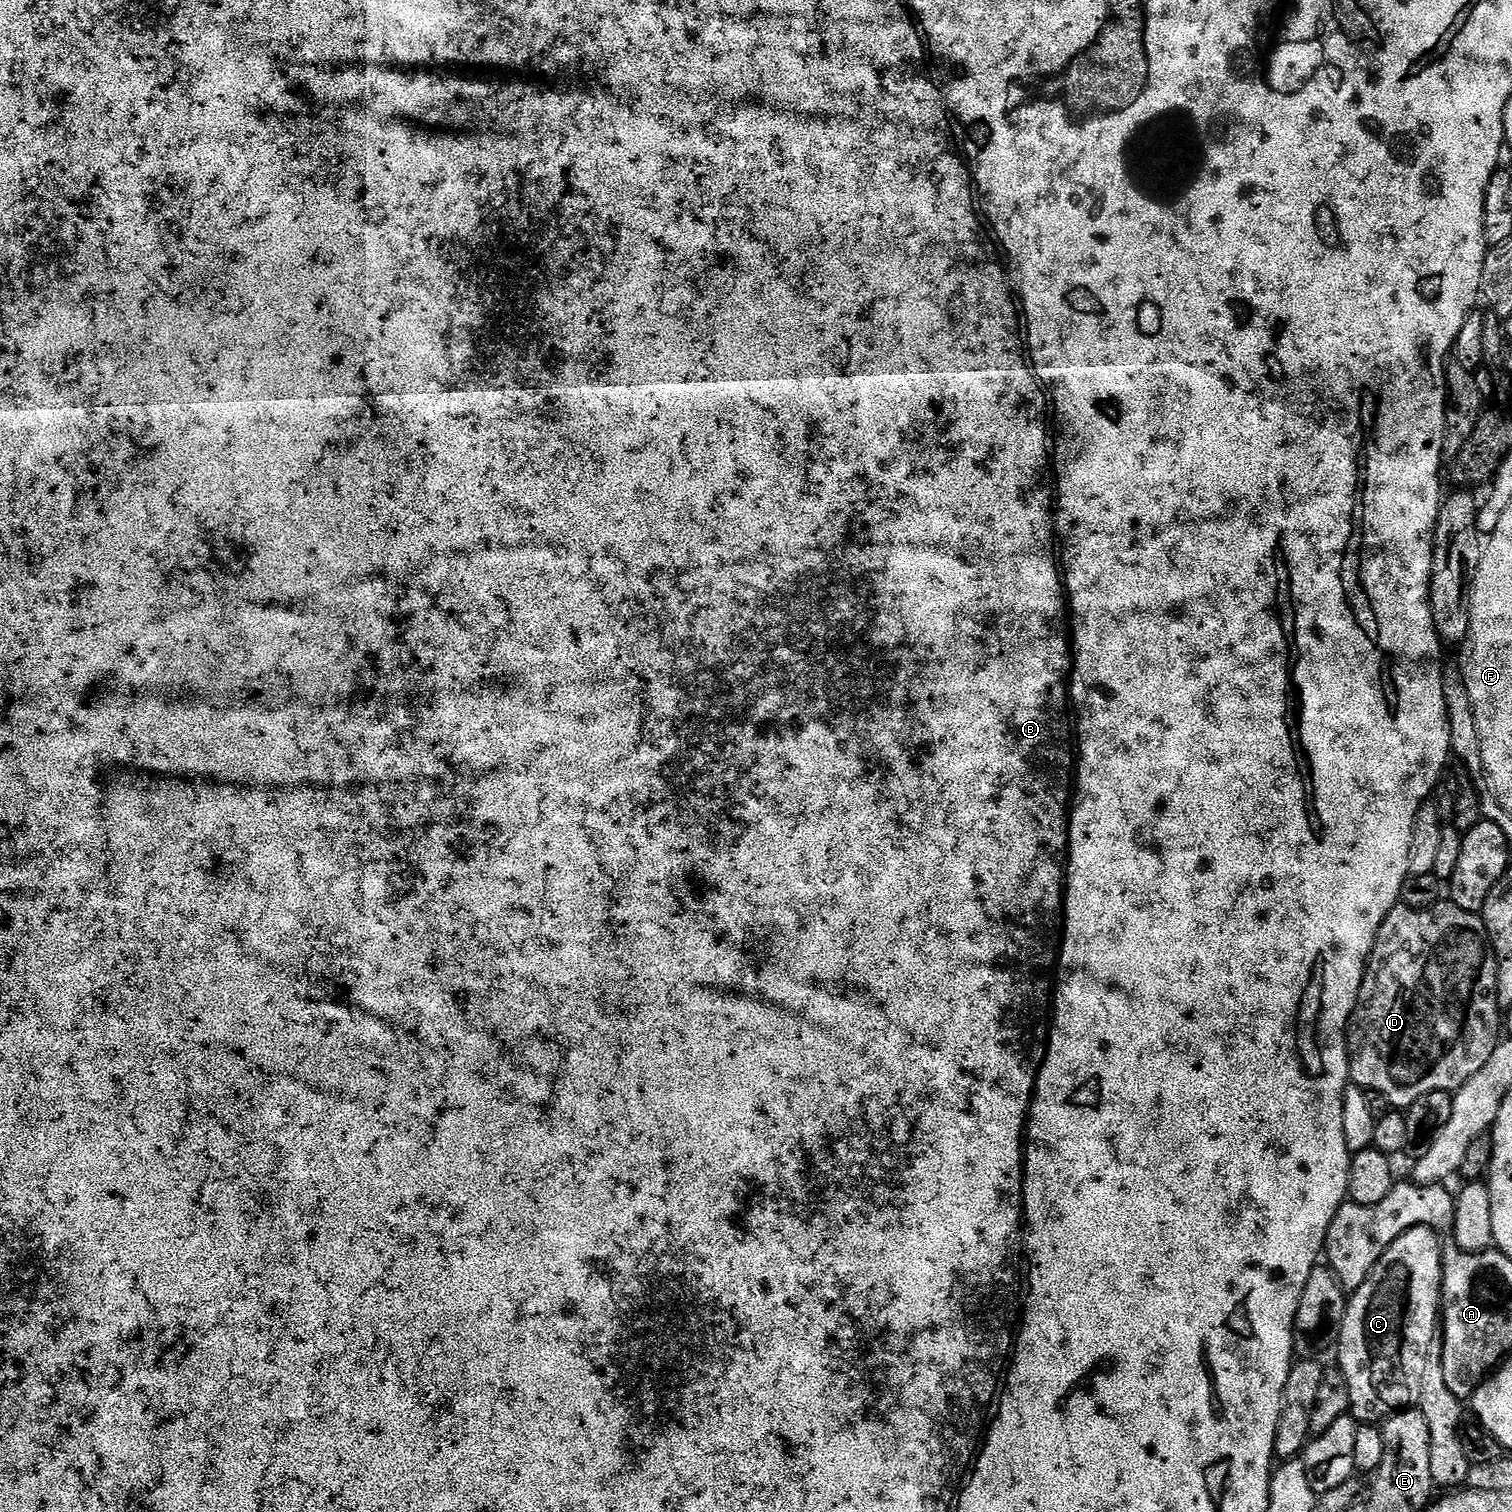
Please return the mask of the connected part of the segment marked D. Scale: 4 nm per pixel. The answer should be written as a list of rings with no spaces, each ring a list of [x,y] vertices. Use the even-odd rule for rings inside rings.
[[[1402,902],[1397,904],[1394,910],[1390,910],[1390,914],[1386,914],[1374,938],[1372,957],[1368,960],[1368,969],[1364,971],[1364,981],[1360,987],[1360,1001],[1356,1003],[1348,1026],[1348,1075],[1351,1083],[1369,1092],[1380,1092],[1382,1098],[1386,1098],[1389,1105],[1396,1110],[1407,1110],[1411,1104],[1418,1102],[1422,1094],[1455,1093],[1457,1088],[1474,1078],[1474,1074],[1478,1074],[1482,1066],[1486,1066],[1490,1054],[1494,1054],[1497,1044],[1502,1039],[1502,1009],[1496,993],[1497,986],[1496,955],[1488,938],[1483,915],[1462,910],[1451,902],[1441,902],[1433,908],[1423,910],[1408,908]]]

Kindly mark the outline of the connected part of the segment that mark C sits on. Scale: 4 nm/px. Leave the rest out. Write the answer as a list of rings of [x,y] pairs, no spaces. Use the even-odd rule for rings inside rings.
[[[1411,1228],[1391,1244],[1380,1256],[1380,1261],[1374,1266],[1368,1280],[1362,1282],[1357,1292],[1351,1293],[1348,1301],[1348,1309],[1344,1311],[1344,1321],[1340,1323],[1338,1335],[1340,1335],[1340,1363],[1338,1369],[1345,1376],[1346,1386],[1350,1386],[1350,1415],[1360,1424],[1379,1425],[1381,1422],[1393,1416],[1395,1412],[1411,1409],[1420,1403],[1420,1391],[1422,1390],[1422,1374],[1426,1371],[1428,1361],[1428,1348],[1438,1336],[1438,1317],[1442,1312],[1440,1288],[1444,1284],[1444,1248],[1442,1247],[1441,1233],[1434,1228]]]

